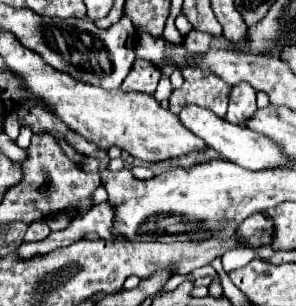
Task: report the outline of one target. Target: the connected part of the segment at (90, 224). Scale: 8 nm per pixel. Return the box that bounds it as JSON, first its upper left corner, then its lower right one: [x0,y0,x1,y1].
[18,203,124,259]

